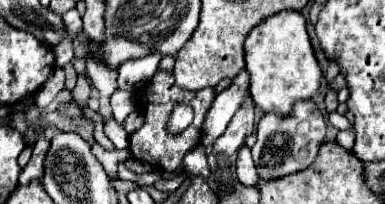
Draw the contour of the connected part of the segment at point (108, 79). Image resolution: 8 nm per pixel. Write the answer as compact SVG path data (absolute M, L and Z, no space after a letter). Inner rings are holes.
M94 54L92 58L86 58L86 74L92 82L92 86L100 92L100 107L98 113L103 119L103 123L108 121L112 114L110 106L110 96L118 90L118 70L108 70L108 66L104 66L104 62L100 62L100 58Z

